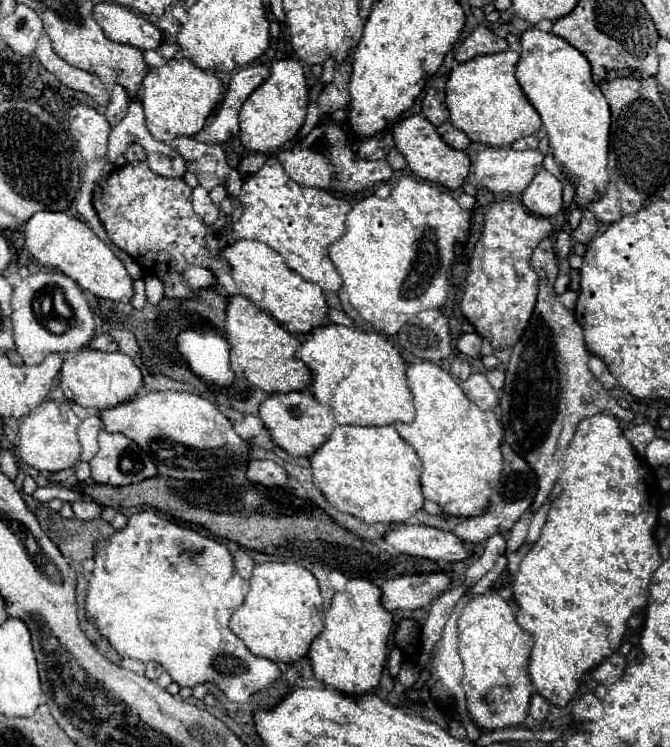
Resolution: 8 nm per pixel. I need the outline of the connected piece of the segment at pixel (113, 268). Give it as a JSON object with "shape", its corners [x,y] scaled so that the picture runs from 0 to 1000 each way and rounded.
{"shape":[[[54,284],[39,297],[39,329],[48,337],[48,343],[66,353],[78,356],[107,375],[119,380],[119,386],[137,391],[146,399],[173,402],[173,404],[194,404],[200,396],[200,375],[188,364],[182,348],[164,337],[164,329],[152,324],[131,303],[128,297],[101,289],[99,284]]]}

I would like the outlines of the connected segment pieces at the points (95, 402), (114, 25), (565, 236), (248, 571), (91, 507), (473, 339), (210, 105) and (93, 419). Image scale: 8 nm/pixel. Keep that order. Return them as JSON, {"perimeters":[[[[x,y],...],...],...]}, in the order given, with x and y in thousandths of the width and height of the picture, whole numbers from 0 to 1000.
{"perimeters":[[[[122,466],[107,474],[90,495],[90,519],[96,530],[119,544],[155,549],[179,538],[194,535],[212,517],[212,498],[200,482],[182,471],[152,471],[137,466]]],[[[170,3],[143,5],[140,27],[152,35],[155,46],[170,56],[194,59],[209,67],[233,67],[242,59],[242,43],[227,29],[200,19],[188,8]]],[[[839,311],[830,316],[830,340],[836,343],[848,343],[851,340],[851,313],[848,311]]],[[[355,736],[355,739],[349,739],[349,758],[352,758],[355,768],[358,768],[364,776],[370,776],[370,774],[376,771],[379,752],[376,752],[376,747],[373,747],[373,744],[370,744],[364,736]]],[[[131,664],[119,667],[116,672],[107,672],[107,683],[110,683],[110,693],[116,696],[137,696],[149,691],[149,677]]],[[[699,444],[699,447],[690,447],[684,452],[681,466],[693,477],[713,477],[716,474],[716,461],[719,461],[719,452],[710,444]]],[[[251,80],[239,91],[224,91],[212,107],[209,131],[215,137],[218,166],[233,187],[254,190],[266,182],[290,182],[307,166],[307,158],[325,139],[331,126],[328,107],[281,80]]],[[[131,557],[116,570],[116,589],[122,594],[122,616],[131,618],[146,605],[146,578],[152,576],[152,562],[146,557]]]]}

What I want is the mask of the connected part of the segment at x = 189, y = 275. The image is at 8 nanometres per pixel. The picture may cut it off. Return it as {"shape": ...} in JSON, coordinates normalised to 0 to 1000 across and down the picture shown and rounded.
{"shape":[[[281,356],[275,361],[275,372],[287,388],[299,388],[322,380],[322,369],[310,359],[299,359],[299,356]]]}

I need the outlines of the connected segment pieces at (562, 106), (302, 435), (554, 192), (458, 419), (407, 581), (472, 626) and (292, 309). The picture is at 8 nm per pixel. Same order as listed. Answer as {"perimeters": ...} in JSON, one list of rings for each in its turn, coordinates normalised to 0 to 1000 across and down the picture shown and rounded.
{"perimeters":[[[[791,37],[776,51],[779,72],[770,86],[770,107],[776,110],[779,120],[785,123],[794,142],[803,147],[812,171],[818,177],[818,190],[824,198],[824,206],[830,217],[839,222],[839,228],[851,236],[860,252],[860,273],[872,278],[878,270],[893,268],[904,249],[907,249],[907,201],[910,189],[910,143],[896,118],[884,110],[881,86],[872,78],[869,70],[863,70],[857,62],[851,62],[842,51],[833,51],[821,43],[806,43],[803,37]]],[[[439,522],[427,527],[406,527],[388,544],[388,560],[403,578],[403,586],[433,610],[466,610],[501,573],[501,562],[490,544],[478,541],[463,522]]],[[[806,228],[779,257],[782,276],[803,289],[824,290],[839,280],[839,244],[821,230]]],[[[615,485],[609,487],[609,517],[618,530],[621,560],[612,568],[591,565],[591,578],[621,602],[624,613],[630,616],[630,659],[639,669],[651,672],[666,688],[675,691],[716,691],[740,656],[746,637],[749,637],[749,570],[740,562],[737,552],[716,549],[707,538],[696,533],[681,506],[675,506],[666,495],[645,485]]],[[[663,766],[645,768],[603,768],[588,771],[570,784],[570,809],[576,817],[621,817],[639,811],[657,793],[673,784]]],[[[728,793],[696,806],[684,830],[687,881],[693,886],[693,926],[704,964],[722,977],[776,972],[788,959],[797,918],[788,905],[794,851],[770,835],[764,814],[743,793]]],[[[352,321],[331,335],[331,343],[343,353],[343,367],[349,372],[349,380],[355,383],[355,394],[367,396],[382,410],[397,415],[430,444],[460,447],[466,439],[490,434],[490,407],[484,388],[475,380],[454,375],[445,364],[433,361],[424,345],[412,335],[403,335],[403,329],[397,329],[394,324]]]]}

